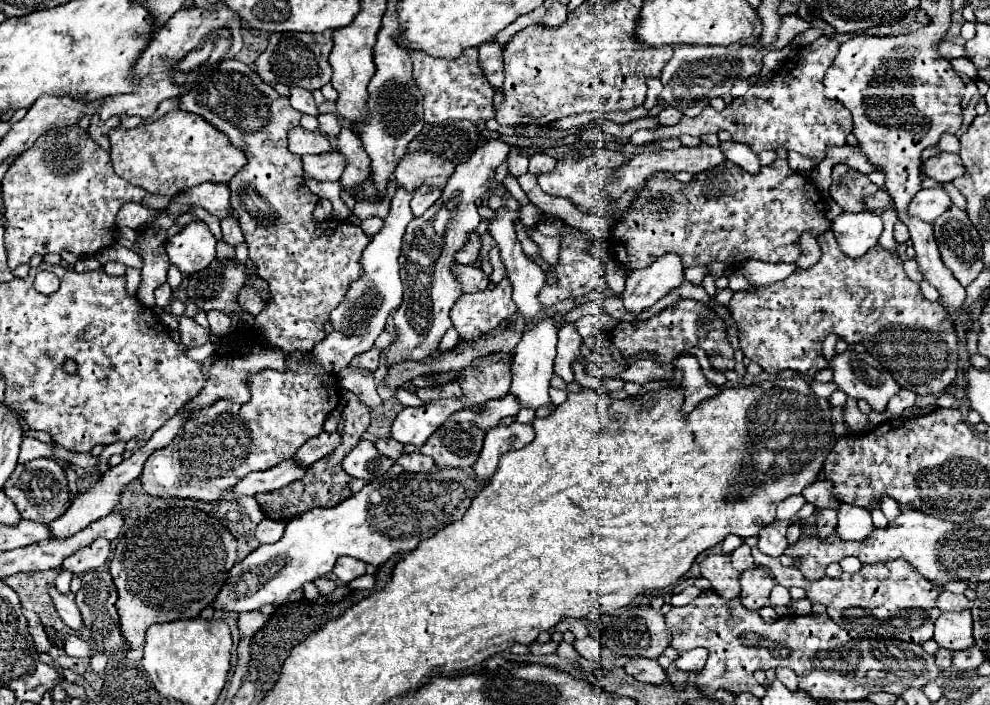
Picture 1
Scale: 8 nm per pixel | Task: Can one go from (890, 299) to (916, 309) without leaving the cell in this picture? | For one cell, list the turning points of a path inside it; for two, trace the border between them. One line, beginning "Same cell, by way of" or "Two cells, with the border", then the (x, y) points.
Same cell, by way of (903, 303)

